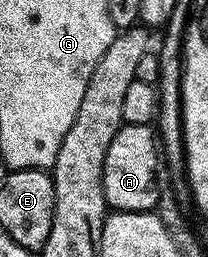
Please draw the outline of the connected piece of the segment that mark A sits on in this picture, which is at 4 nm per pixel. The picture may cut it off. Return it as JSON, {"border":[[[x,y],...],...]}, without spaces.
{"border":[[[123,124],[112,139],[108,155],[104,155],[104,195],[111,210],[123,213],[144,213],[153,210],[158,203],[160,172],[160,145],[156,133],[148,125]]]}

